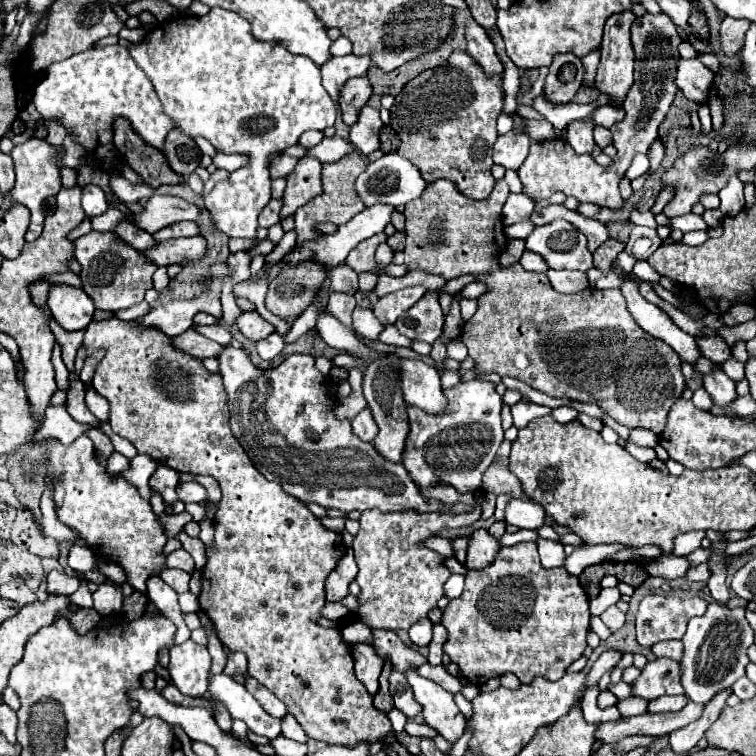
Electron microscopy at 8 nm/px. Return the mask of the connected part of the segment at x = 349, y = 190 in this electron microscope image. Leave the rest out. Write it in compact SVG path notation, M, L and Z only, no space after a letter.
M349 153L343 159L335 163L323 163L321 171L321 181L323 181L323 193L311 199L307 205L299 207L295 211L295 231L297 231L297 247L299 243L305 243L307 239L315 239L315 235L321 235L317 231L319 223L335 223L343 225L347 223L353 215L363 211L363 199L359 201L355 195L355 179L367 169L367 159L361 157L361 153Z

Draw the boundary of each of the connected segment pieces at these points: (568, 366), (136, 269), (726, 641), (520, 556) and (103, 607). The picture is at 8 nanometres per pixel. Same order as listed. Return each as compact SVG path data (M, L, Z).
M439 179L429 183L423 195L405 205L405 267L407 271L421 269L431 275L439 275L445 281L457 279L461 275L473 275L477 281L487 285L487 291L477 299L477 313L463 323L461 341L469 349L469 357L475 361L477 373L497 373L499 377L515 377L533 389L551 395L567 397L573 401L589 403L597 401L617 423L635 429L651 429L661 433L665 427L667 413L671 405L683 393L683 375L679 355L663 341L639 331L635 319L625 307L625 299L619 289L585 289L579 293L563 295L557 293L549 279L541 273L525 271L519 263L511 267L499 265L501 249L507 243L503 233L501 209L509 197L509 187L505 179L497 181L493 193L485 201L471 199L455 187L449 179Z
M91 231L75 241L75 259L79 261L83 291L95 301L97 309L119 311L145 299L145 291L153 287L155 263L141 251L127 245L113 231Z
M711 601L707 605L705 615L689 621L687 631L683 635L685 655L681 659L683 665L683 687L691 701L707 703L721 689L729 689L737 679L745 675L745 667L749 663L747 649L753 645L753 629L745 619L743 607L723 607L721 603Z
M533 541L517 543L503 547L489 567L467 571L463 595L453 599L443 609L441 625L447 629L445 653L477 687L485 685L493 677L501 677L503 673L515 673L521 683L531 683L537 677L557 681L565 675L565 669L583 655L587 647L585 635L589 631L589 615L589 599L579 579L565 567L545 569L539 561L537 545Z
M105 581L99 585L99 589L93 593L93 609L101 615L119 613L123 605L123 591L117 583Z

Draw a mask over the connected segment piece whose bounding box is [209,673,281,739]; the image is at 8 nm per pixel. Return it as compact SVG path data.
M211 675L209 677L209 693L217 697L221 703L225 703L227 711L233 719L241 719L247 723L247 727L257 733L265 735L267 739L275 737L273 733L281 733L281 719L271 717L263 707L259 707L259 701L247 693L247 689L237 683L235 679L227 675Z

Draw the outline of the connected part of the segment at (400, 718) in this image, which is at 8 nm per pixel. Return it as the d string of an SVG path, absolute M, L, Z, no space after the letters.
M393 708L393 711L387 713L387 717L389 717L389 721L391 721L395 733L403 733L403 727L405 727L405 723L407 723L407 715L403 715L401 711L397 711L396 708Z

